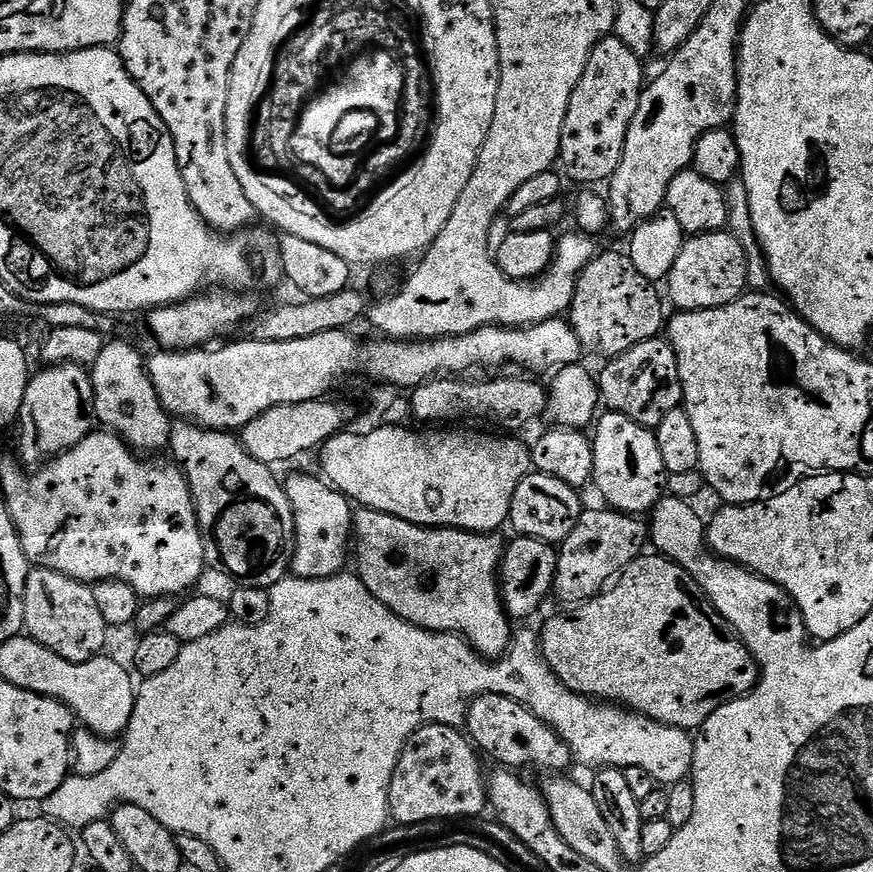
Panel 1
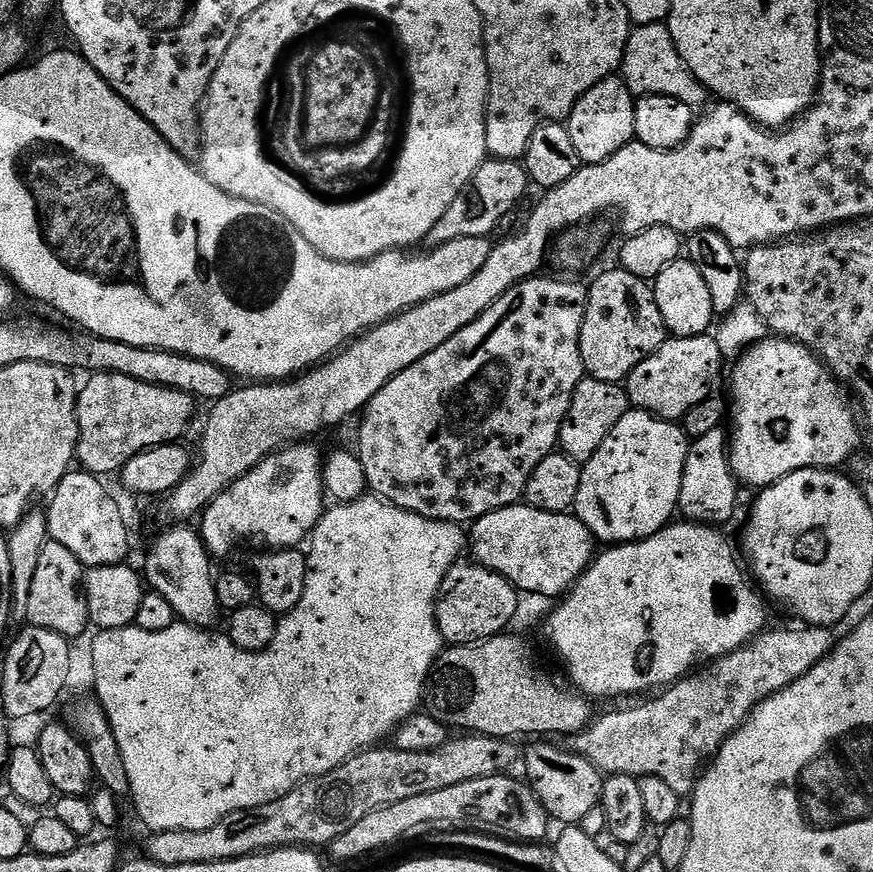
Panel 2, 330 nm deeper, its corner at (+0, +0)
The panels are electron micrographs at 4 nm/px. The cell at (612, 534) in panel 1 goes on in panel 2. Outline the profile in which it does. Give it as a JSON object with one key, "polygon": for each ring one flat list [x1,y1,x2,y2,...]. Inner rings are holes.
{"polygon":[[723,427,709,430,702,438,692,440,686,454,686,470,682,474,679,515,693,524,724,526,736,512,738,481,728,461,730,436]]}

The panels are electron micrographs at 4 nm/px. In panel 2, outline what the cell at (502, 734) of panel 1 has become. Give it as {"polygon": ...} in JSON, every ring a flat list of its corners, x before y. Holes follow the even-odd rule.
{"polygon":[[532,742,522,752,522,768,528,771,527,783,536,791,540,804,548,811,553,821,561,820,564,826,576,826,588,814,599,807,602,786,604,785,603,773,589,762,588,759,569,750,567,747,555,748,552,742]]}

